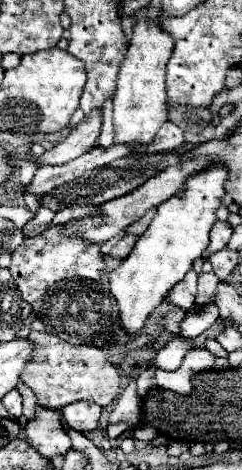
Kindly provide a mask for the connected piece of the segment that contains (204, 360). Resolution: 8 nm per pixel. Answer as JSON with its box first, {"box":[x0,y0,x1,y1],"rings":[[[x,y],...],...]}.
{"box":[184,347,216,371],"rings":[[[198,347],[198,349],[192,349],[186,357],[184,357],[184,367],[190,367],[194,371],[208,371],[214,367],[214,361],[216,361],[216,355],[204,347]]]}

